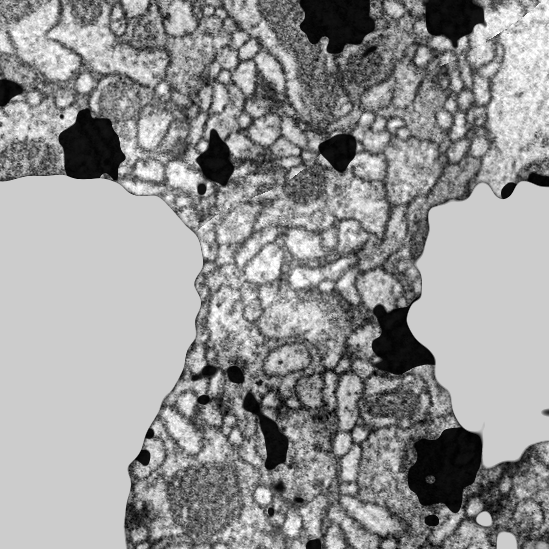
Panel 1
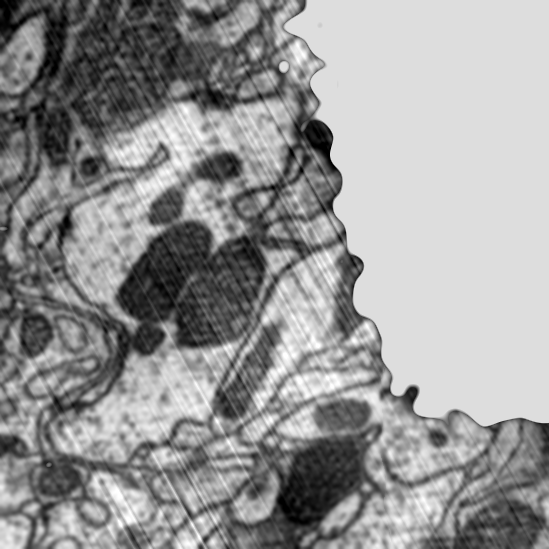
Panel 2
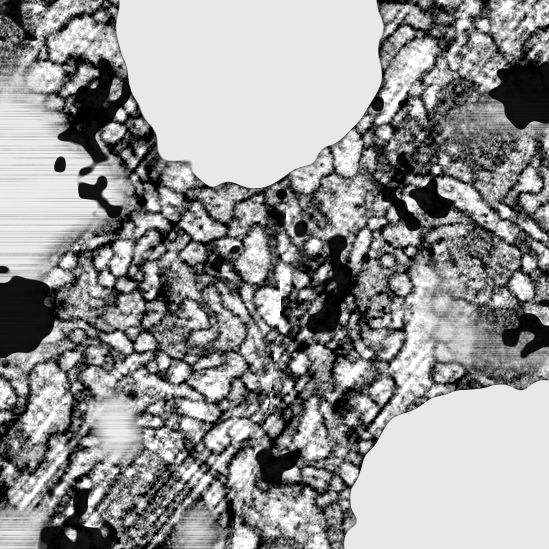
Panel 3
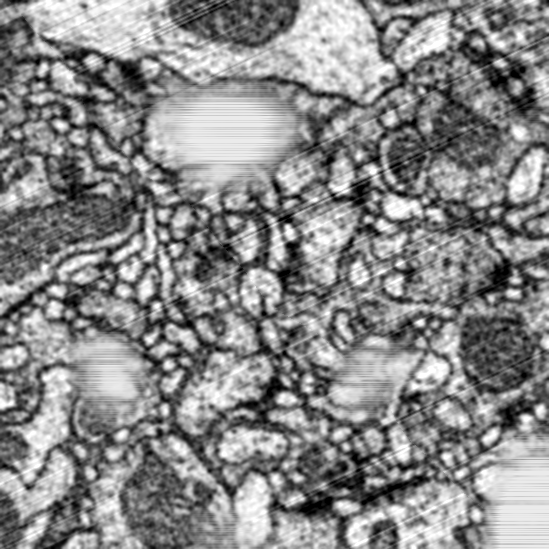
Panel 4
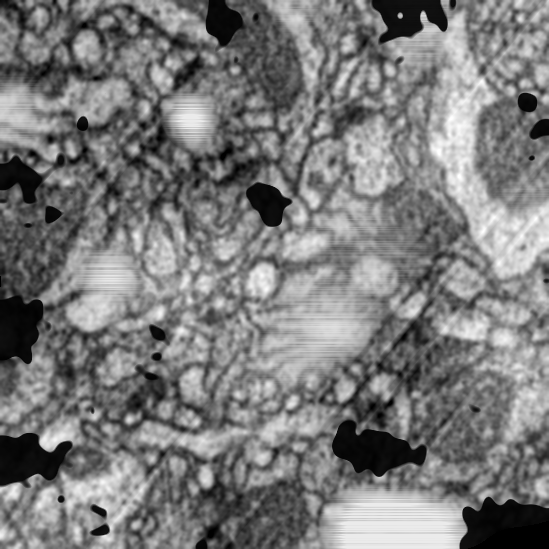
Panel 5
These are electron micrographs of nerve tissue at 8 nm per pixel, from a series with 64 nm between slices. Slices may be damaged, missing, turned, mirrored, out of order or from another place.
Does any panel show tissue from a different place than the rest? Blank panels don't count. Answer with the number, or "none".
2

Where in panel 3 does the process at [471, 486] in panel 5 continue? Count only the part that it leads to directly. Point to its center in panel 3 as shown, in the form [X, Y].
[532, 182]

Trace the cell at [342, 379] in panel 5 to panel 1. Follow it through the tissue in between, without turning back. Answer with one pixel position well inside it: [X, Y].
[309, 390]

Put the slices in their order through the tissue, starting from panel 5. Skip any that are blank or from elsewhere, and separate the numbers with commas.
5, 3, 4, 1

